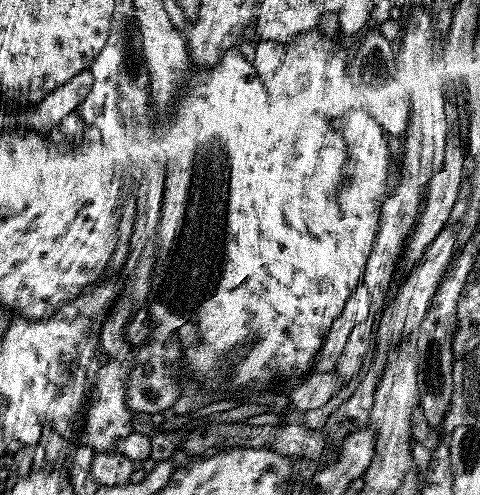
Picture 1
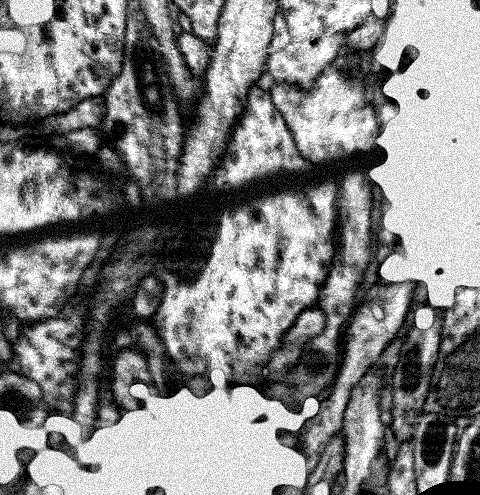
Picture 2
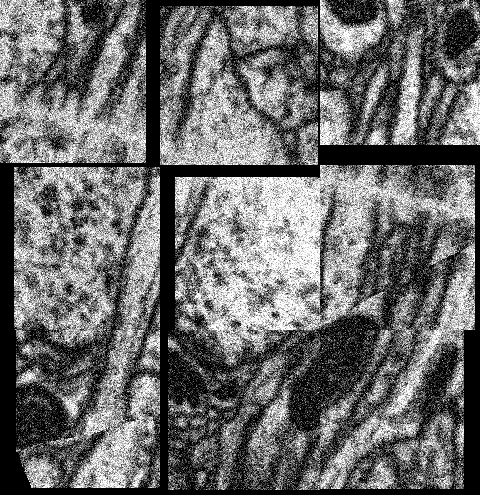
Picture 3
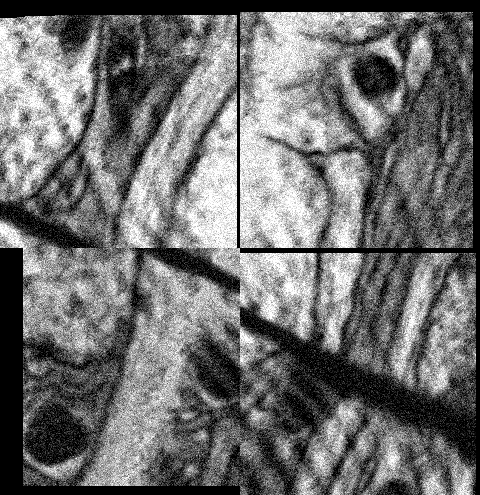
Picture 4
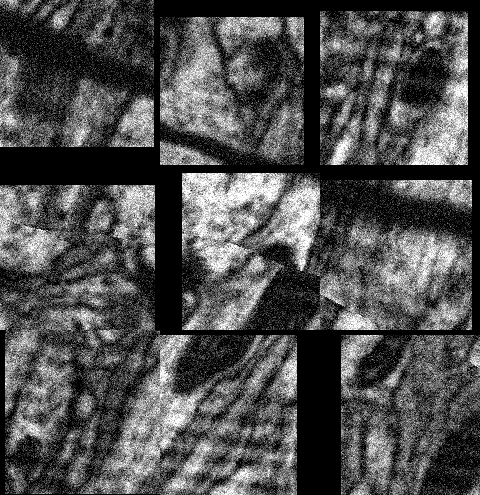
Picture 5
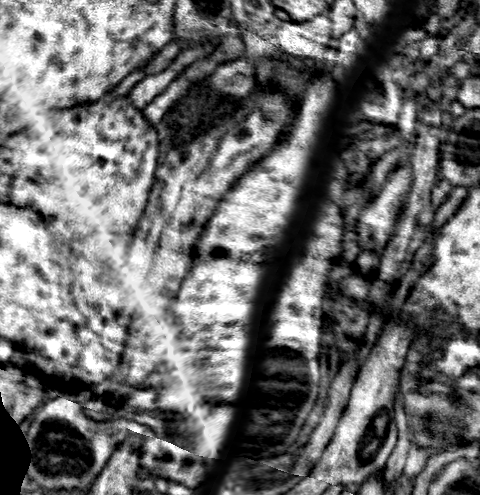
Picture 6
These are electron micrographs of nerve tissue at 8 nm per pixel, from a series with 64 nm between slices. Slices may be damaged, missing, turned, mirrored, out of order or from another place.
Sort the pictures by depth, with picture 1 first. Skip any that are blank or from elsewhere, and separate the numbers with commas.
1, 2, 4, 3, 6, 5

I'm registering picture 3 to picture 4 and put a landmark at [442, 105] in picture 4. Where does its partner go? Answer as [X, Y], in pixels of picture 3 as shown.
[425, 35]

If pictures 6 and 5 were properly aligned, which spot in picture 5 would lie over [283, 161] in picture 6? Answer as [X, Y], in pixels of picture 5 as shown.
[167, 87]

